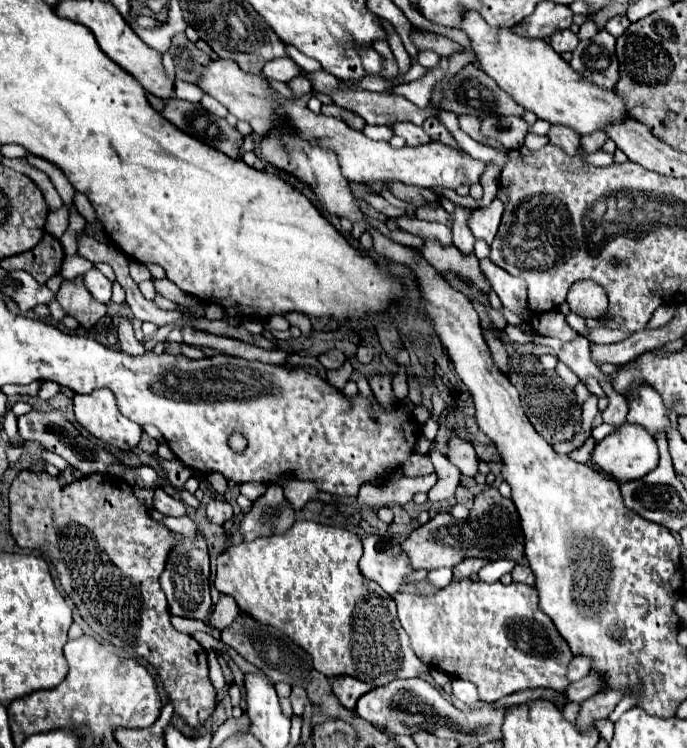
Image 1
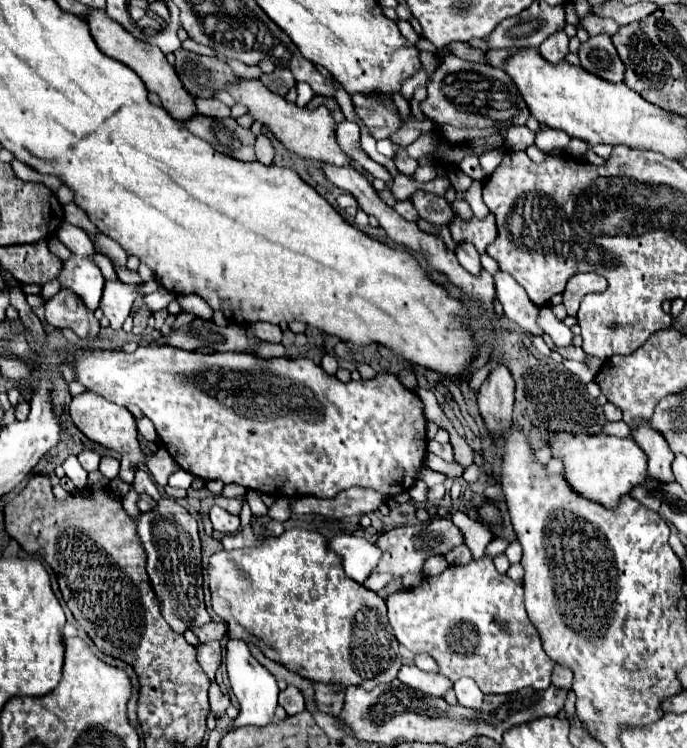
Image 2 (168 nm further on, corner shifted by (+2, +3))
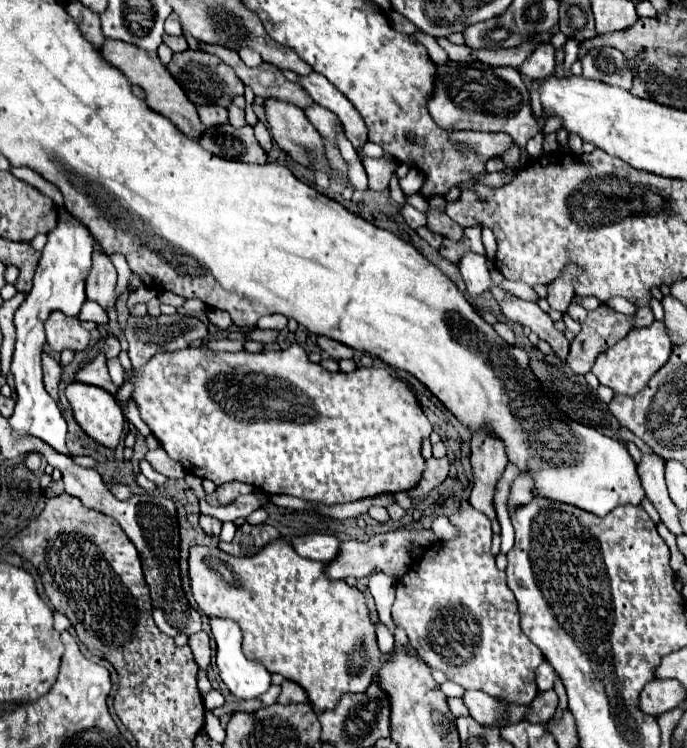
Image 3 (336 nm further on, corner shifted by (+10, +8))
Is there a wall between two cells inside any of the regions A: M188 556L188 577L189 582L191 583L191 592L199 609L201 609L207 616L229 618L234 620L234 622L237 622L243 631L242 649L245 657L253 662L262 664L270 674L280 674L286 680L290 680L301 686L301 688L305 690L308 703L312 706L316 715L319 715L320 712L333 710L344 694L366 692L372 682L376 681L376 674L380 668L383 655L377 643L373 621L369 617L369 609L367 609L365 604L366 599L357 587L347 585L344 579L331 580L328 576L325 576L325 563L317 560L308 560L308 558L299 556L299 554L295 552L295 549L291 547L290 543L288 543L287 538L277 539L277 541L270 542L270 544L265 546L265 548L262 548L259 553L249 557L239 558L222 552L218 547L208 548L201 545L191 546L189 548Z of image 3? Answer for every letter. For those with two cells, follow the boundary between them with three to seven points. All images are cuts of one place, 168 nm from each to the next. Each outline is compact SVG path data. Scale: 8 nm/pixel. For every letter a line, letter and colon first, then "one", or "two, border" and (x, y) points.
A: one

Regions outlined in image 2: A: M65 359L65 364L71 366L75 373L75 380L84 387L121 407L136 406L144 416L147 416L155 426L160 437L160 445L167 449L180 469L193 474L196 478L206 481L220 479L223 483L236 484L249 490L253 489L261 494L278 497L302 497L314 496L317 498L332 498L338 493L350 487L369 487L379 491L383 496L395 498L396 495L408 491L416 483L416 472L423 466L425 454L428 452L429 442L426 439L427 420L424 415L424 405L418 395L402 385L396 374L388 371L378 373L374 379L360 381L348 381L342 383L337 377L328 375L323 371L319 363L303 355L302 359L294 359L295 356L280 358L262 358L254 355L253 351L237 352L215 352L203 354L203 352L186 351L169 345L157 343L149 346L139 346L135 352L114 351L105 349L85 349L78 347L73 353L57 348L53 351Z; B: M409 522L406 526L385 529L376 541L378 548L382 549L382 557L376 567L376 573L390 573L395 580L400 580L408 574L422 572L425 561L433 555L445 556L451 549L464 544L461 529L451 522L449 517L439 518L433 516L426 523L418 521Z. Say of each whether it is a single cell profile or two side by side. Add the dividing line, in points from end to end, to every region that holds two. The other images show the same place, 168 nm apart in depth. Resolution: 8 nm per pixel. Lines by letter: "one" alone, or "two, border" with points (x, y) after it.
A: one
B: one

